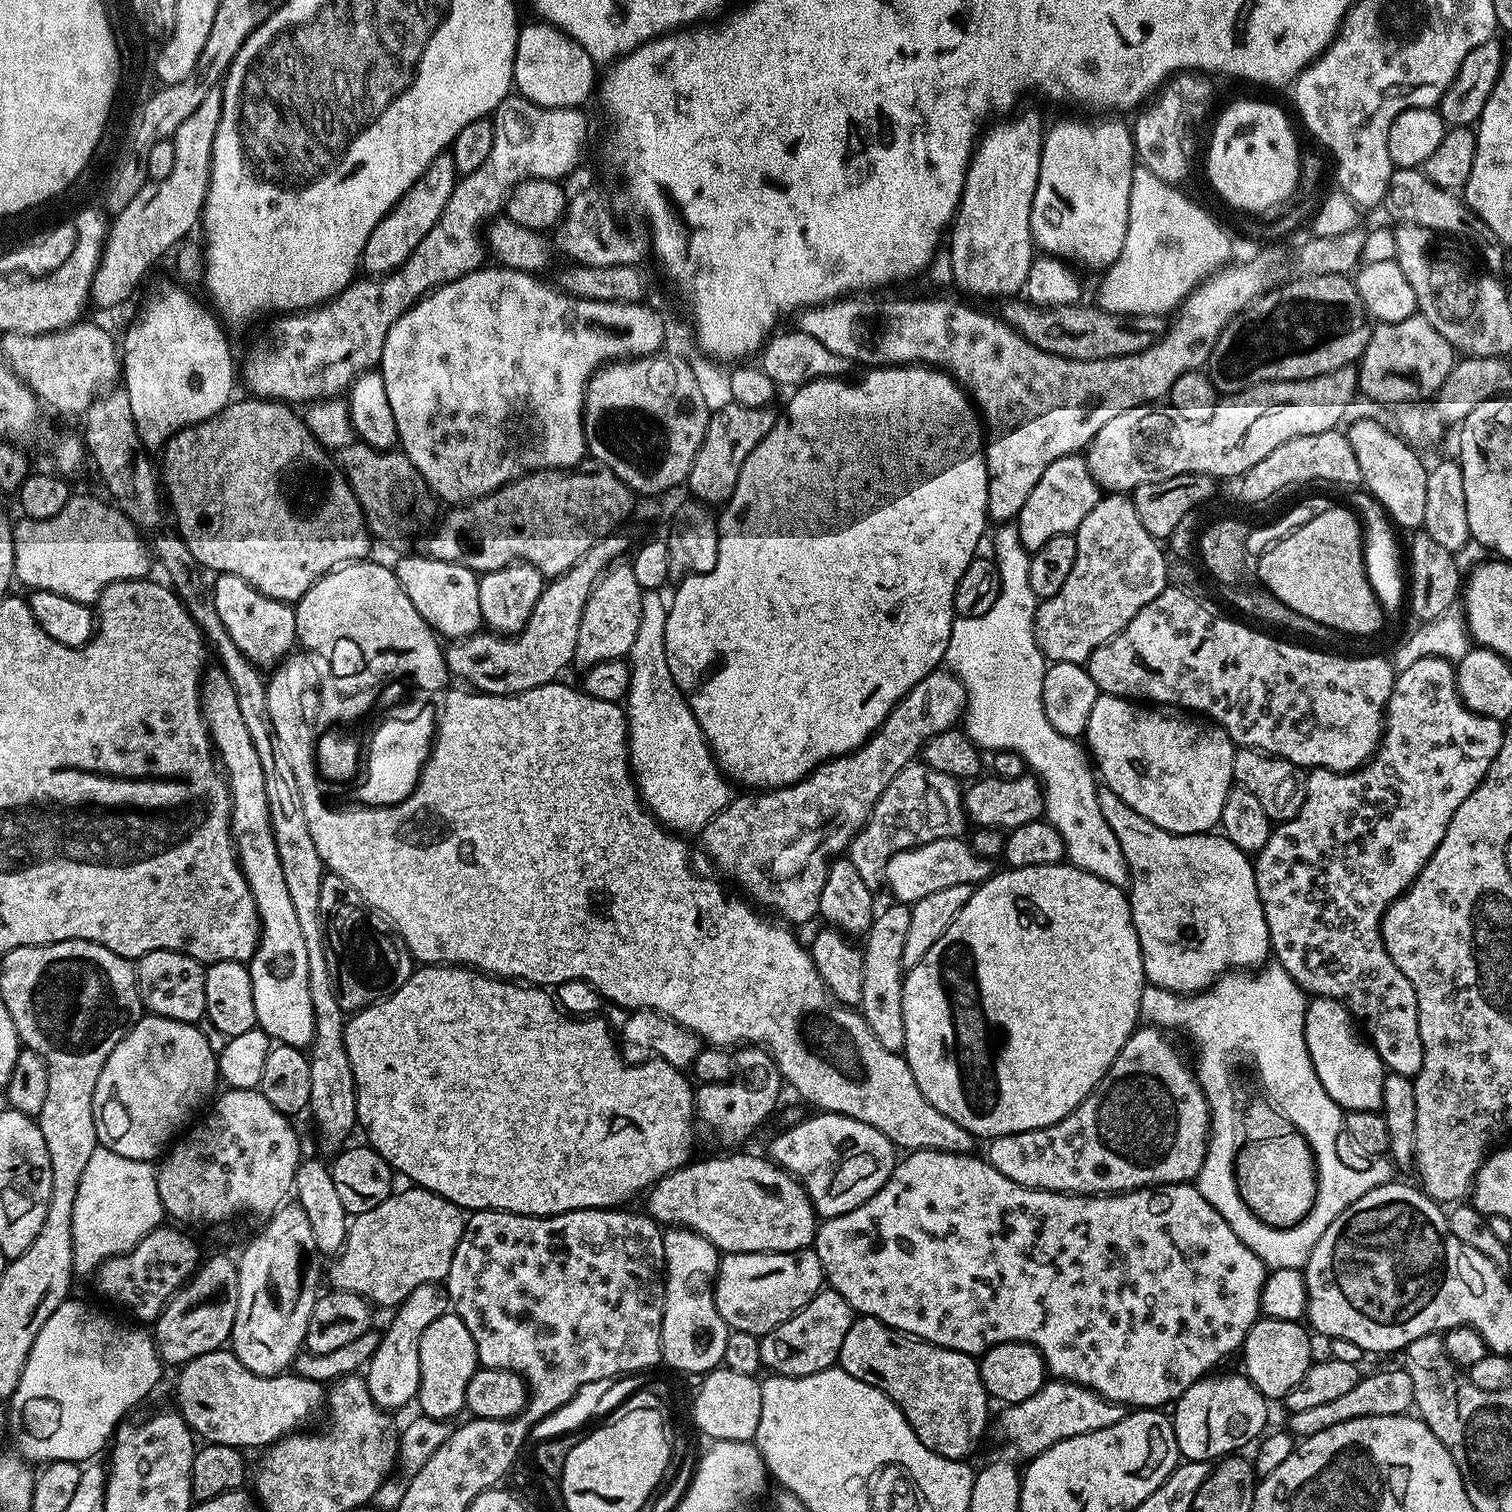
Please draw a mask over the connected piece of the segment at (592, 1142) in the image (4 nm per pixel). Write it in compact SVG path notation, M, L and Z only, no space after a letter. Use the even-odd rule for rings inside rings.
M434 964L431 966L420 966L413 971L412 976L396 991L390 994L385 1000L380 1000L377 1004L369 1004L367 1008L362 1008L358 1012L353 1012L347 1017L344 1026L344 1041L346 1042L346 1054L350 1058L350 1070L354 1074L354 1086L356 1087L356 1119L359 1127L364 1127L364 1132L368 1135L367 1143L377 1154L390 1165L393 1173L402 1175L413 1185L422 1187L428 1192L438 1194L450 1202L454 1202L462 1210L491 1210L493 1212L513 1212L523 1216L557 1216L563 1212L577 1212L583 1208L606 1208L615 1209L617 1206L624 1206L631 1196L647 1193L653 1184L657 1184L663 1176L669 1176L674 1170L684 1167L693 1159L692 1139L696 1132L694 1126L694 1113L696 1102L694 1099L694 1084L691 1079L681 1069L670 1066L670 1062L657 1060L655 1058L645 1059L643 1062L629 1062L616 1049L616 1040L613 1029L607 1020L603 1018L573 1018L565 1014L558 1007L553 993L540 986L529 986L523 982L513 982L508 978L497 978L491 974L485 974L479 970L465 968L463 966L453 966L451 964Z

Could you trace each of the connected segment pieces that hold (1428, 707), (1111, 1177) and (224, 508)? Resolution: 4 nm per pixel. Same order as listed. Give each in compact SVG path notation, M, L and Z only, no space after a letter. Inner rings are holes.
M1441 656L1418 658L1418 662L1399 669L1388 699L1388 709L1384 712L1384 735L1381 736L1380 747L1373 752L1371 760L1353 772L1331 772L1325 768L1311 769L1304 782L1306 798L1302 802L1302 810L1298 810L1298 814L1285 824L1276 824L1266 846L1262 846L1262 850L1255 853L1258 898L1262 902L1264 921L1268 927L1268 943L1275 963L1281 964L1286 974L1290 974L1292 981L1304 989L1305 993L1313 997L1329 996L1331 1000L1338 1000L1361 1025L1368 1024L1367 1035L1370 1037L1370 1043L1380 1055L1380 1060L1388 1072L1415 1078L1418 1070L1422 1070L1422 1038L1418 1034L1418 1006L1414 986L1410 986L1406 974L1402 974L1402 970L1394 966L1390 954L1384 948L1384 939L1380 933L1384 911L1397 898L1403 896L1404 891L1415 882L1418 873L1426 866L1434 850L1438 850L1446 834L1446 826L1450 826L1450 818L1454 818L1454 810L1458 810L1458 806L1462 806L1462 802L1470 798L1470 794L1482 782L1486 770L1490 770L1504 741L1504 729L1505 725L1501 721L1489 716L1479 716L1476 712L1471 712L1462 702L1456 689L1456 669L1453 661L1443 660Z
M1140 1026L1122 1046L1118 1058L1094 1090L1066 1118L1038 1130L994 1136L987 1141L986 1159L1006 1178L1027 1188L1073 1194L1115 1194L1153 1188L1156 1184L1186 1184L1202 1170L1210 1113L1196 1073L1168 1041L1169 1033L1155 1026Z
M247 399L230 402L218 414L214 414L214 418L204 420L201 424L192 424L189 428L183 428L182 431L171 436L162 449L164 461L158 464L158 476L162 481L167 503L170 505L171 515L172 512L176 515L175 531L186 542L190 554L201 569L209 568L212 574L222 572L238 574L238 578L246 578L246 582L250 582L254 590L270 598L295 602L302 598L302 594L306 594L310 585L321 580L327 572L333 572L335 568L365 559L371 553L368 551L371 550L374 540L368 531L368 523L364 520L364 511L360 509L358 498L344 479L344 474L340 471L333 453L316 440L314 434L304 424L303 415L295 407L278 400Z

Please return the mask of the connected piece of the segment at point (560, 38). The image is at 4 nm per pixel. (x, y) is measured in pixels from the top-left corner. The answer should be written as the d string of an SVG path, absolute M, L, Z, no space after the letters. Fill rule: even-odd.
M547 22L540 24L525 23L518 34L518 46L514 54L514 74L512 82L515 91L530 102L543 108L580 108L588 99L593 99L598 88L598 72L596 76L597 61L586 54L586 50L578 42L571 40L565 32L555 28Z

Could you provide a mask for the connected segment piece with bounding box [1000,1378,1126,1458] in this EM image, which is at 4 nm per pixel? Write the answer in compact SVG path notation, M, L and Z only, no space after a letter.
M1059 1378L1049 1379L1026 1402L1007 1405L1000 1416L1000 1428L1012 1448L1023 1458L1031 1458L1039 1452L1050 1450L1058 1442L1066 1438L1074 1438L1078 1434L1090 1434L1094 1430L1106 1430L1106 1426L1114 1426L1126 1414L1123 1404L1115 1404L1105 1396L1099 1396L1093 1388L1081 1384L1069 1384Z

